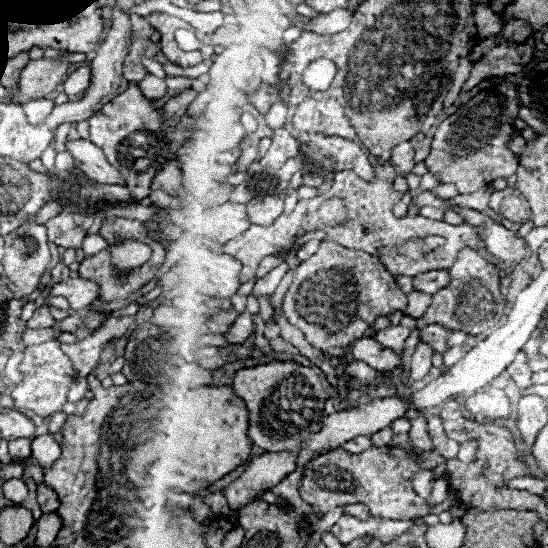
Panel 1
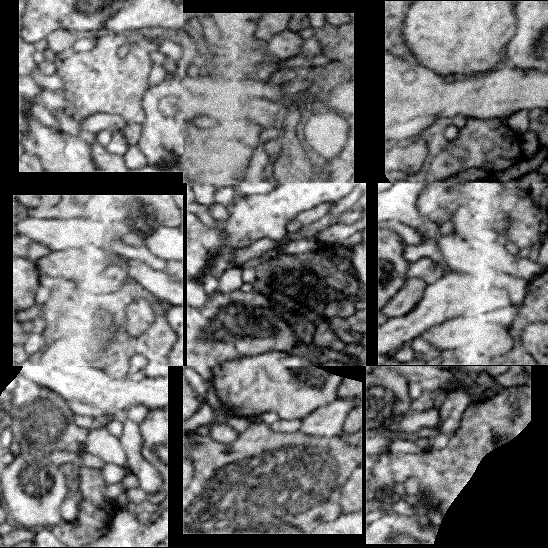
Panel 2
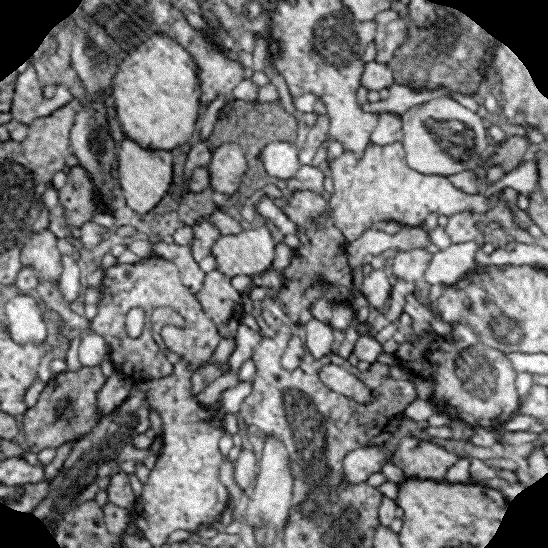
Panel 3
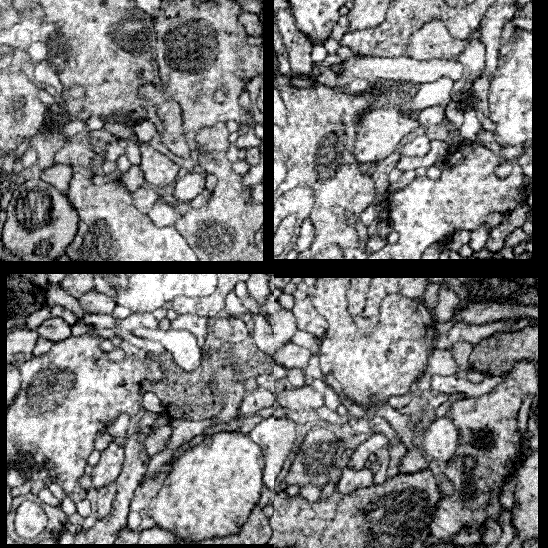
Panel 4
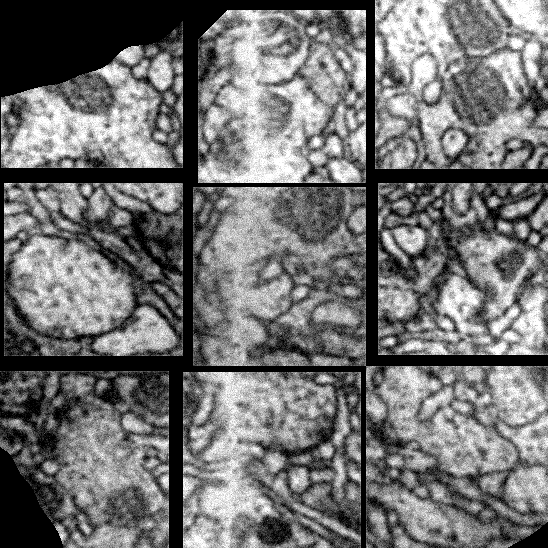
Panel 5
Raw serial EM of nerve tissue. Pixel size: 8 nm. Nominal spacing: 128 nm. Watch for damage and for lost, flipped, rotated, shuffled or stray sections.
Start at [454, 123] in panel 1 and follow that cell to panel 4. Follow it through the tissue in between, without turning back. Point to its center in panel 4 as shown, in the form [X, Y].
[429, 212]

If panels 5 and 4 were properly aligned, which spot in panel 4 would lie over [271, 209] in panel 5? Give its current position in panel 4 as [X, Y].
[211, 288]

